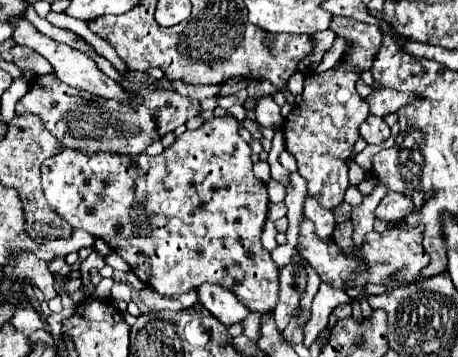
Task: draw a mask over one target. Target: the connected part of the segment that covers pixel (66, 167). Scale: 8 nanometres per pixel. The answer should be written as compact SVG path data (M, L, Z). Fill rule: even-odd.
M230 115L214 117L212 121L204 121L196 131L184 131L174 145L156 157L148 157L146 153L84 155L74 149L64 149L42 165L44 197L52 211L56 211L70 227L84 229L90 235L104 239L122 255L134 275L160 295L180 295L200 287L202 283L214 283L232 291L250 311L272 311L278 301L278 267L260 243L268 213L268 193L264 183L252 173L252 151L238 135L238 125L240 123ZM134 201L138 201L146 211L150 225L150 233L146 237L138 235L132 227L130 213Z

